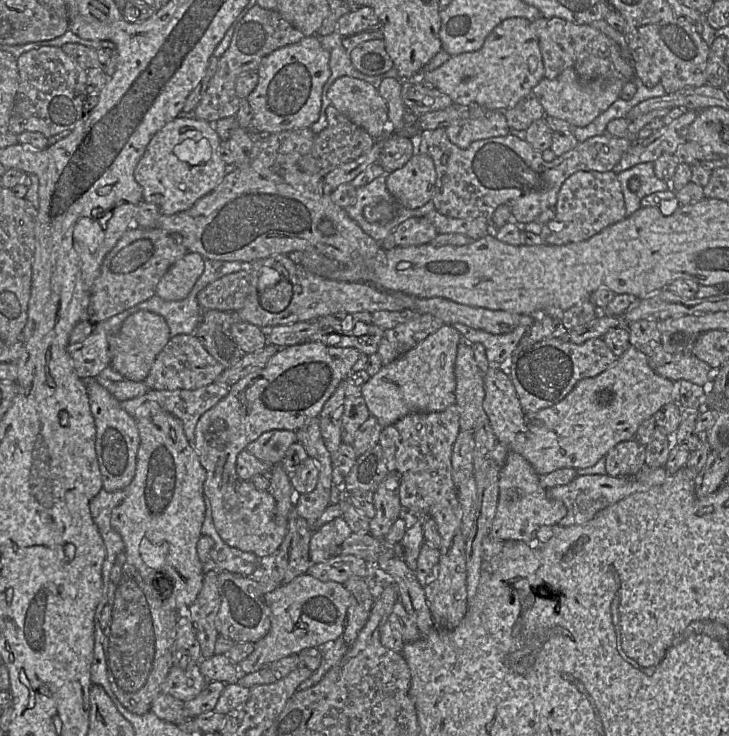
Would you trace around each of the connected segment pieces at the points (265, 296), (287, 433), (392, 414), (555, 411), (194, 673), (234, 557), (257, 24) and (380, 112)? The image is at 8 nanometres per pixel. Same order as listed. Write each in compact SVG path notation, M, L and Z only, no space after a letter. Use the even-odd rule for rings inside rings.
M269 266L260 277L258 291L261 307L272 313L287 308L293 294L292 284L277 269Z
M275 429L261 434L246 450L261 461L275 465L282 463L286 451L295 442L296 431Z
M443 324L415 348L383 366L362 386L361 394L370 415L386 427L411 413L440 412L456 404L454 368L461 340L459 331Z
M629 347L610 368L595 377L580 380L557 404L525 415L525 433L516 436L510 449L497 442L492 458L502 467L510 450L520 453L539 477L560 468L578 470L595 465L618 443L632 440L645 420L654 417L664 405L675 401L675 382L657 374L650 367L648 357L634 347Z
M199 664L191 666L187 671L173 665L162 685L162 693L186 702L200 694L207 683Z
M205 496L204 504L205 517L201 535L210 536L214 544L210 551L210 559L203 564L203 572L206 574L212 569L217 569L243 576L256 577L261 567L268 563L268 560L262 560L252 552L241 551L226 544L216 531L210 501Z
M255 4L238 23L230 46L219 58L216 71L192 116L213 125L222 118L235 117L241 102L235 89L237 78L246 71L258 70L264 57L278 48L300 41L303 37L304 34L279 13Z
M351 76L336 79L328 91L331 104L375 140L385 136L388 108L378 89Z

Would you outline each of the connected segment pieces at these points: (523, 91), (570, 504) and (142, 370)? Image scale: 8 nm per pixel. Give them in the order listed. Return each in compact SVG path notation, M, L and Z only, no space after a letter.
M523 17L504 20L487 36L481 49L451 56L435 70L421 72L422 82L447 94L454 105L467 107L474 103L494 110L515 106L545 77L539 40L532 23Z
M607 474L578 475L573 481L563 486L547 489L547 496L562 501L567 514L557 525L569 527L582 525L591 520L599 511L618 502L641 489L641 485L634 477L613 477Z
M139 310L128 316L120 328L109 336L110 367L125 379L144 381L157 355L170 338L168 324L162 316L147 310Z

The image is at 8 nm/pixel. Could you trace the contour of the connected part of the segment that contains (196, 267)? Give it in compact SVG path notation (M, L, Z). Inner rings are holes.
M188 251L161 278L156 294L165 300L184 299L191 292L204 268L204 257L199 253Z

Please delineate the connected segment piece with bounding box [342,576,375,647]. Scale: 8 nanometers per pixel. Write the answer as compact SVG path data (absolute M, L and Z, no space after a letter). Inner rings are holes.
M352 576L343 585L351 594L351 604L347 609L342 637L346 644L351 647L365 625L375 600L371 596L365 578Z

